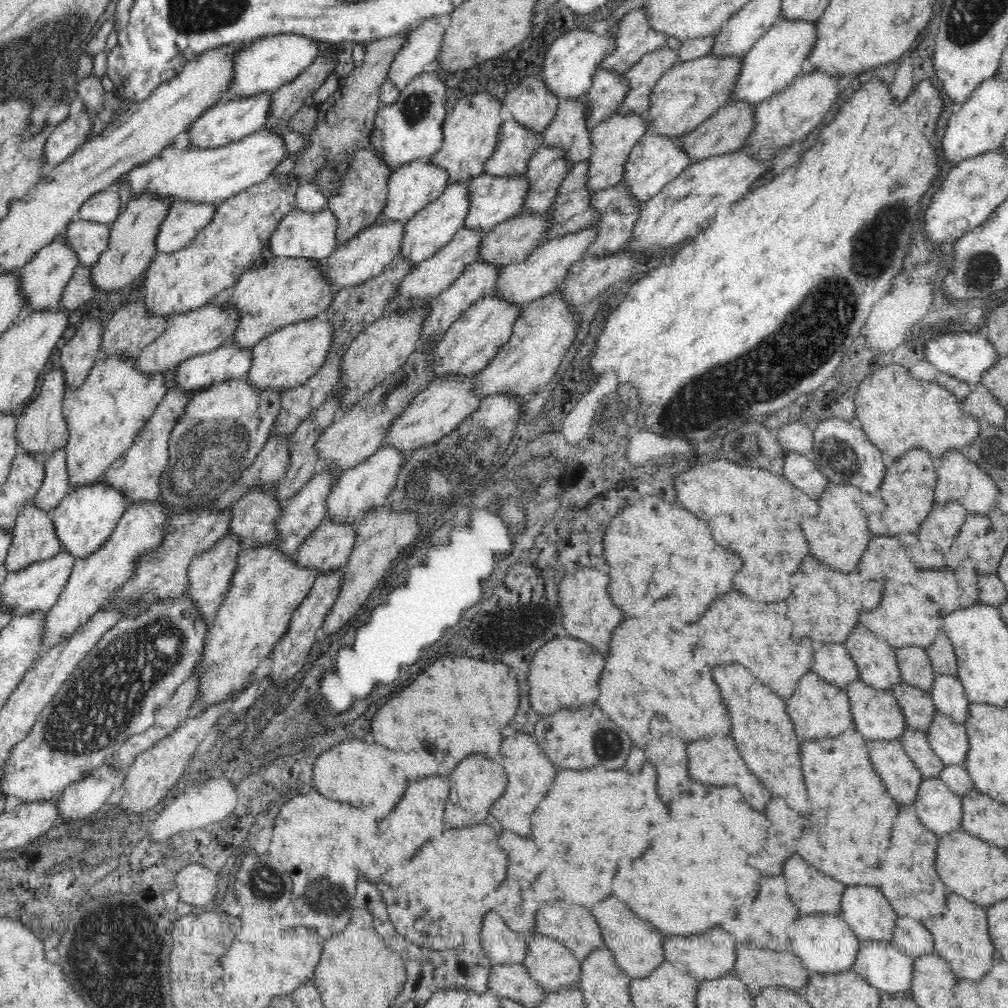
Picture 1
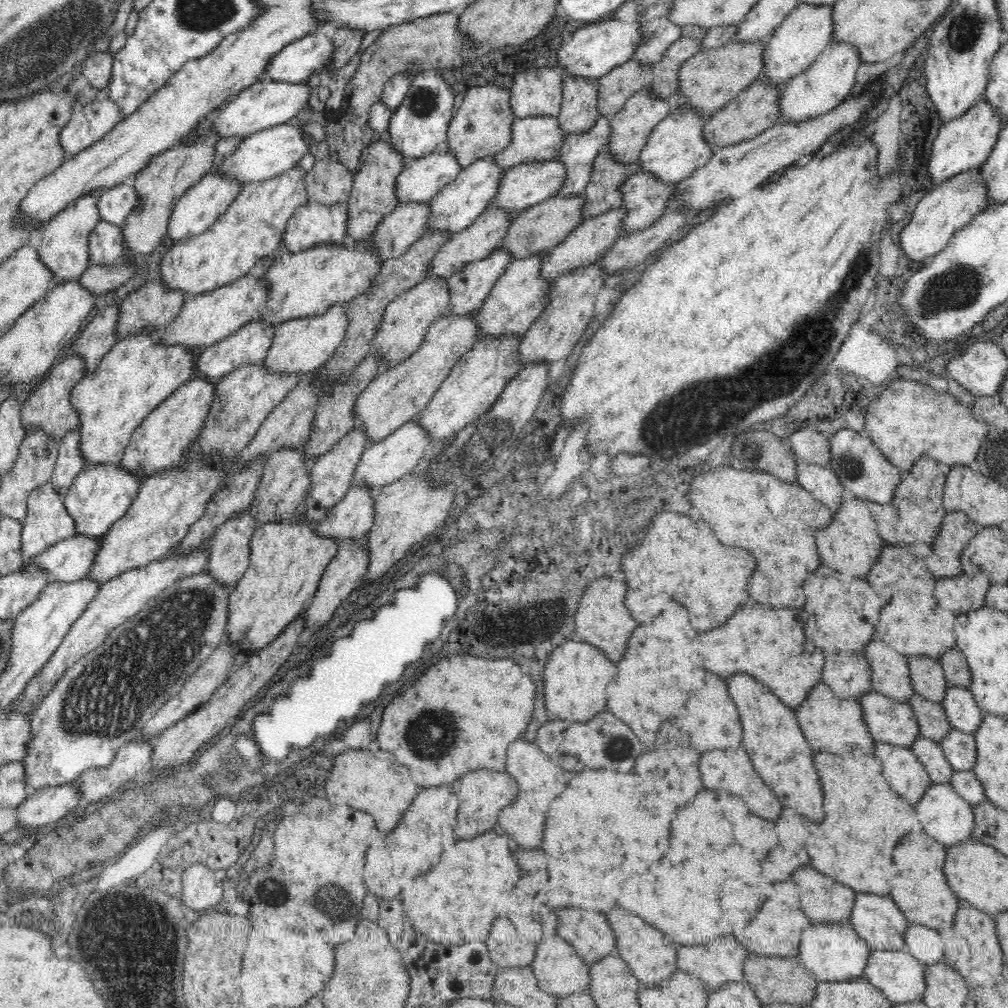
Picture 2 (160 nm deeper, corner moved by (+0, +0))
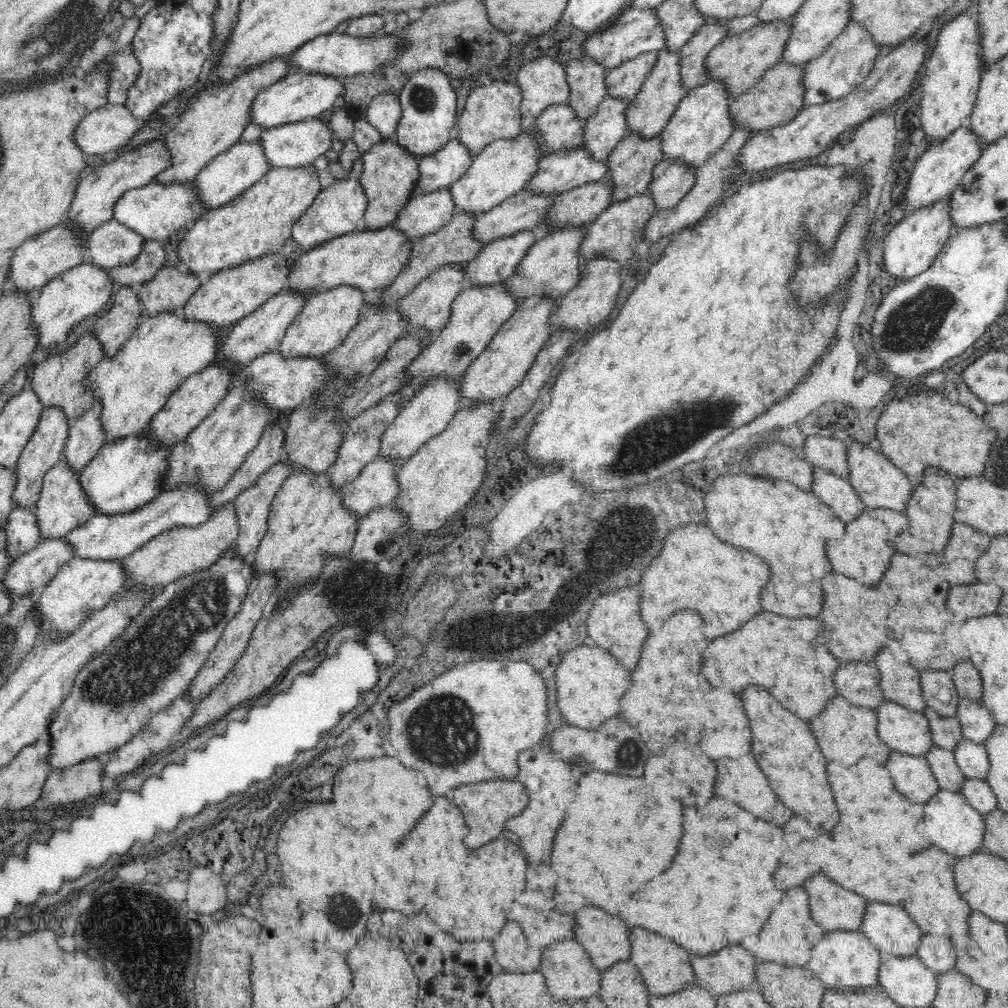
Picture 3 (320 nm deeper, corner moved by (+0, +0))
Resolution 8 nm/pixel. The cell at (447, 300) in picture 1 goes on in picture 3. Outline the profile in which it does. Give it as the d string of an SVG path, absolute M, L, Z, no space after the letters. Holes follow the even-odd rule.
M524 230L485 244L477 257L464 263L467 285L490 287L505 282L535 242L532 231Z

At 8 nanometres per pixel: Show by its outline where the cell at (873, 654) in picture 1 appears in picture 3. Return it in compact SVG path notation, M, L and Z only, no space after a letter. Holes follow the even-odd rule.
M888 648L877 652L874 662L881 674L884 696L900 706L923 713L927 707L920 684L921 673L907 662L901 662Z

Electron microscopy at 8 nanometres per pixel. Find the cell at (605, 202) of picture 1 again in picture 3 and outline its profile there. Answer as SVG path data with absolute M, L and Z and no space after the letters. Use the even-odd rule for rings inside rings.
M666 159L653 168L653 179L648 191L658 210L666 211L676 206L690 192L696 182L698 166L690 167L681 159Z

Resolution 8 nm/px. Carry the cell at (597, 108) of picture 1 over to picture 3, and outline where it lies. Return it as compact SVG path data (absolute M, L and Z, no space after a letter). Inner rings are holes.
M645 52L609 69L606 73L607 94L632 102L656 64L657 52Z

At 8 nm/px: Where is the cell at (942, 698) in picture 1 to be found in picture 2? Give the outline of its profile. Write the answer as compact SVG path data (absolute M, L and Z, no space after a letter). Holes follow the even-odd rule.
M947 687L942 705L952 728L975 734L984 712L977 706L972 691L964 687Z

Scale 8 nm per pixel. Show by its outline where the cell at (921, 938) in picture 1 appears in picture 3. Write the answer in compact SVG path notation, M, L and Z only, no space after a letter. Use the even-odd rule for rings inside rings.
M925 933L918 948L918 956L929 970L936 974L946 974L955 970L956 947L955 940Z

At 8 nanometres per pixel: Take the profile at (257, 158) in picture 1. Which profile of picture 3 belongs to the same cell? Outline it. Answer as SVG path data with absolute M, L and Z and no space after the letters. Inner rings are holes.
M304 119L295 123L288 123L279 127L266 129L258 142L261 143L261 150L268 159L269 166L276 168L296 168L312 164L318 156L322 156L332 148L334 131L328 122L316 119Z

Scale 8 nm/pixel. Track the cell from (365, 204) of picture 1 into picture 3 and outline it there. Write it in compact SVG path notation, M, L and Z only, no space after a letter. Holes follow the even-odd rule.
M390 140L376 143L362 155L364 171L358 181L364 189L368 204L361 227L375 231L392 225L397 220L397 213L415 193L417 179L420 176L418 161L417 156L410 154L399 143L391 143Z

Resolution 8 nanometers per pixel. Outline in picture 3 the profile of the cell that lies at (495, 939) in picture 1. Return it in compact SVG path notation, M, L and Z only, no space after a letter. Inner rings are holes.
M508 922L493 942L497 963L508 973L536 972L540 966L540 948L530 948L522 928Z

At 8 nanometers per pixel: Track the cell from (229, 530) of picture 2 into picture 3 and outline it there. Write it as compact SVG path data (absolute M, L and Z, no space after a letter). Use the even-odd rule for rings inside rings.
M283 455L282 462L273 465L264 475L260 475L247 491L242 492L236 499L236 512L238 535L237 539L231 546L231 554L236 554L237 558L249 559L254 555L256 548L259 547L260 541L266 533L266 525L269 519L269 509L272 508L272 502L276 498L276 494L281 490L282 483L293 472L292 467L285 462Z

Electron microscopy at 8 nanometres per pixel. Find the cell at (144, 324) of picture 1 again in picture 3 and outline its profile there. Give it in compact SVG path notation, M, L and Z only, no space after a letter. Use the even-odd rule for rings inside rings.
M179 265L163 266L152 280L137 286L136 293L143 304L142 316L145 318L182 308L204 279L180 270Z

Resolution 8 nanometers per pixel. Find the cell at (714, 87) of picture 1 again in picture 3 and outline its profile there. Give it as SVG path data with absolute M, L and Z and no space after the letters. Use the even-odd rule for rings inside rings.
M791 19L776 20L768 23L759 22L751 30L726 37L705 57L705 68L709 71L709 80L717 79L731 97L744 93L752 88L772 65L780 62L785 44L792 36L792 30L793 22Z

